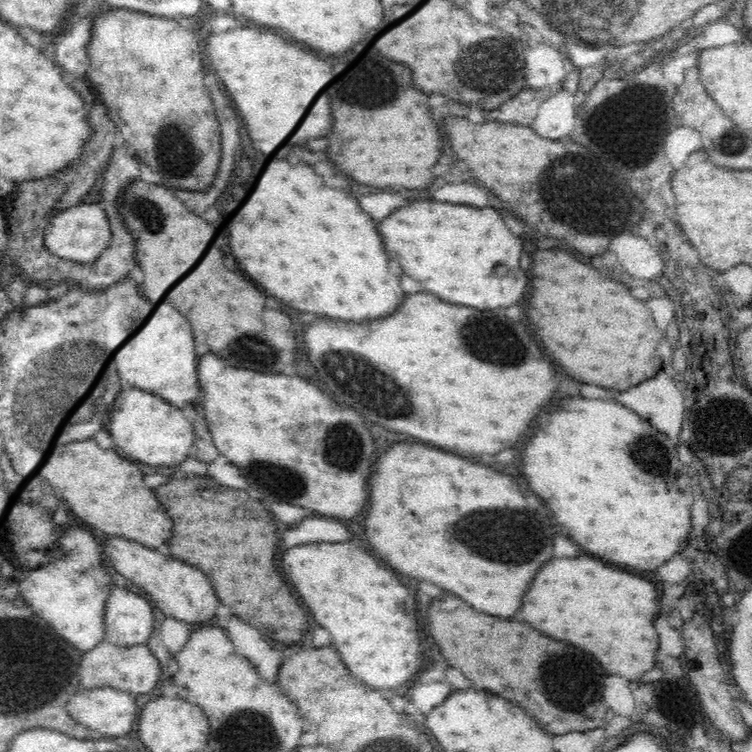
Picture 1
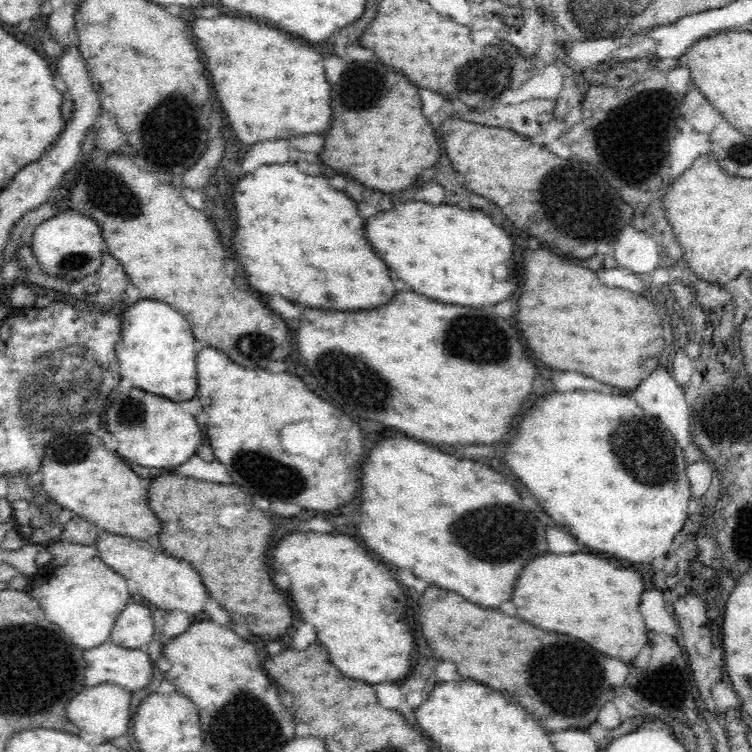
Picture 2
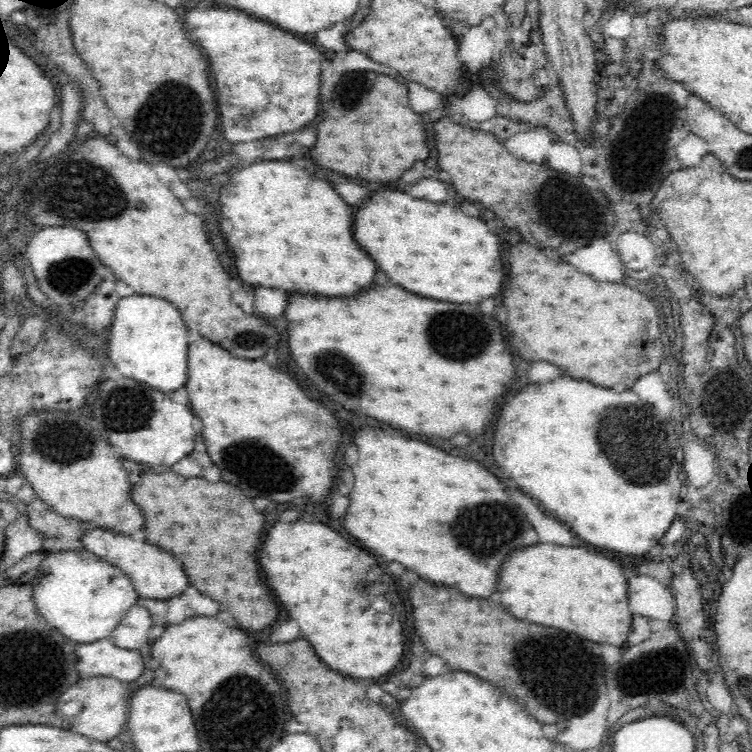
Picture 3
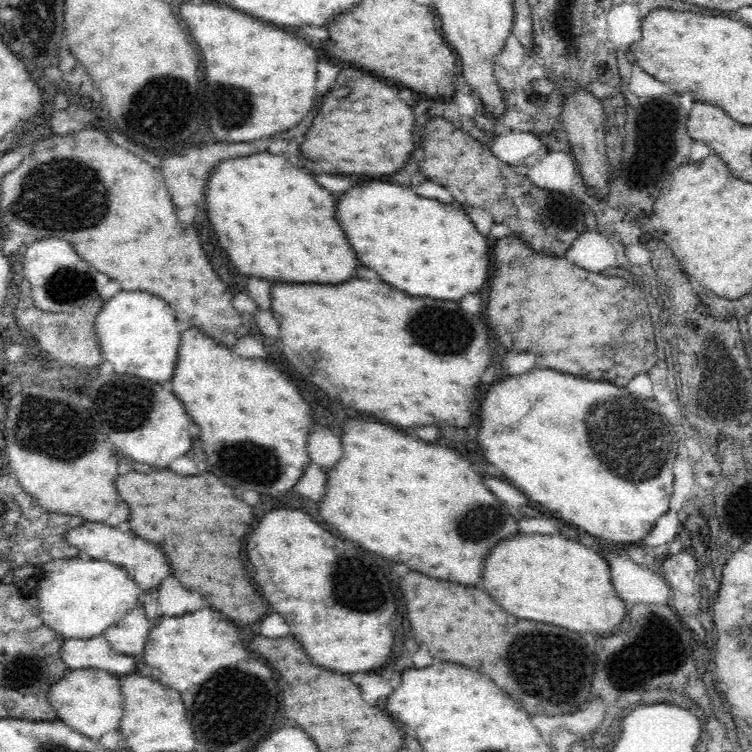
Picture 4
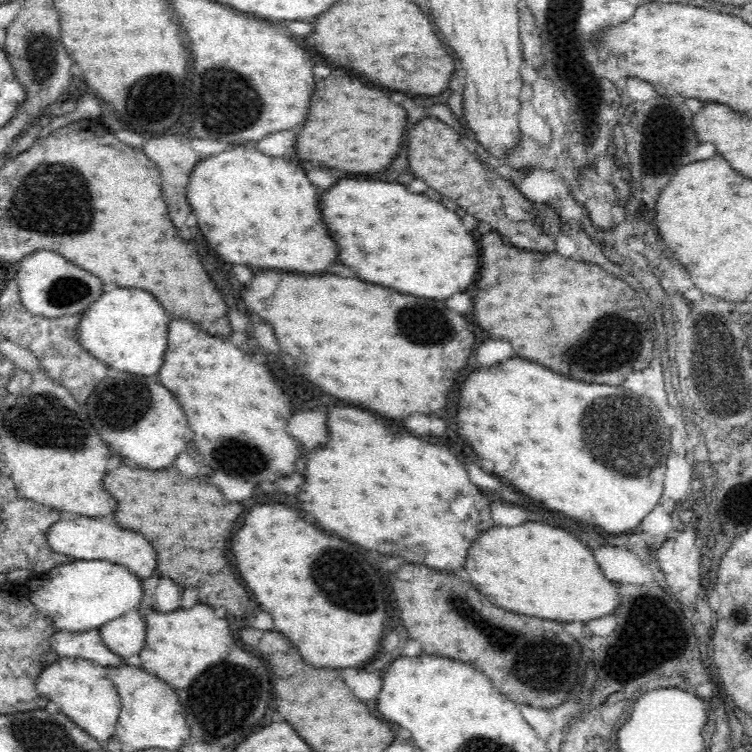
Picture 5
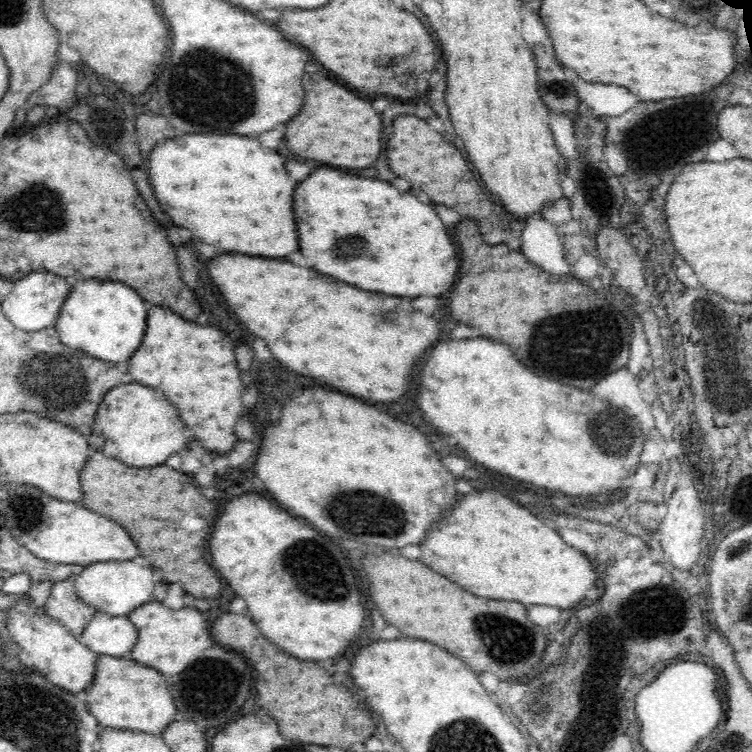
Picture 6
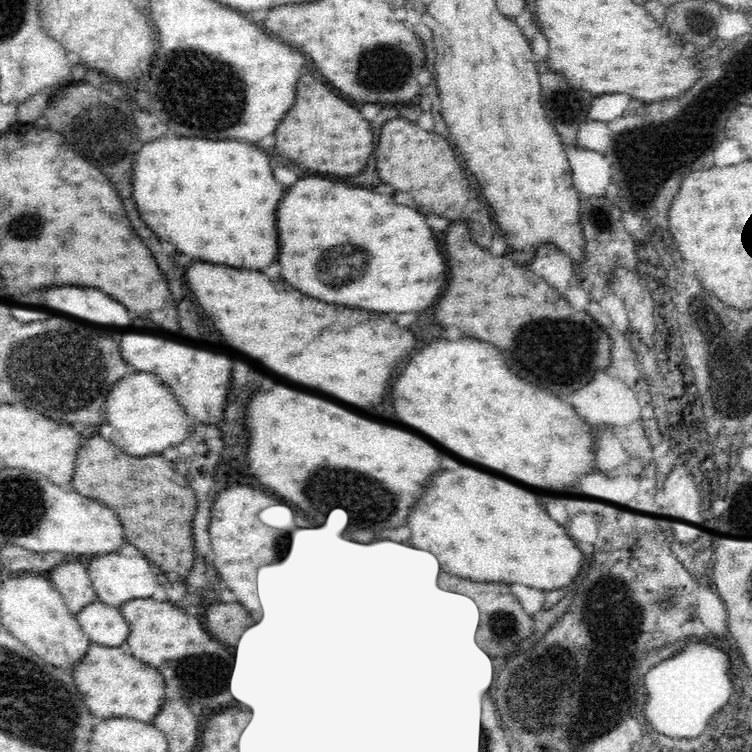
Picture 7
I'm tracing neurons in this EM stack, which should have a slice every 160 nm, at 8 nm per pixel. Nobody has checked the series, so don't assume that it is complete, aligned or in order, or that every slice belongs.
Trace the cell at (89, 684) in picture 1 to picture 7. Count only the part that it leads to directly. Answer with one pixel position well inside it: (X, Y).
(72, 578)

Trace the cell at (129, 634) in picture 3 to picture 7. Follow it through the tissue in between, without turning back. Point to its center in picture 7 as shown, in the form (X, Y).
(103, 624)

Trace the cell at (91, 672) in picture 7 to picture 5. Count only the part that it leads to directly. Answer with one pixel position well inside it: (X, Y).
(151, 717)

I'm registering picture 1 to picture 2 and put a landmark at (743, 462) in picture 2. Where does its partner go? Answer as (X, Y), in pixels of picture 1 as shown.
(741, 460)

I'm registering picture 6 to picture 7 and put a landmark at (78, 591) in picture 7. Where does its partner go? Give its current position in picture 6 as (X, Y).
(76, 597)

